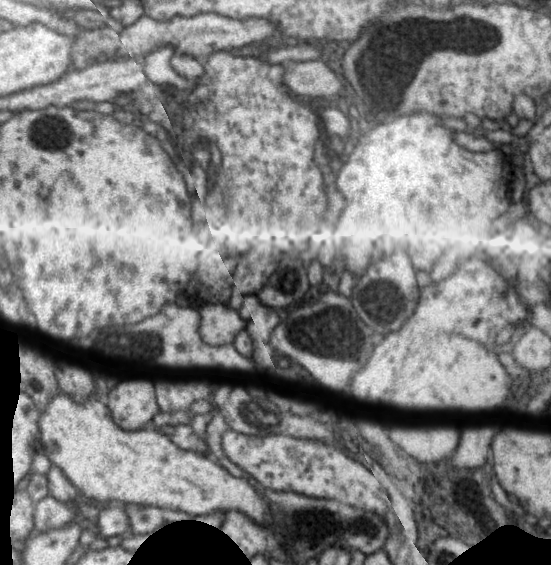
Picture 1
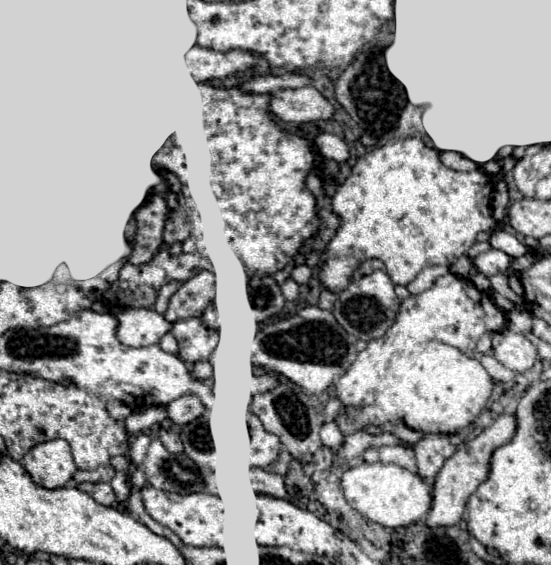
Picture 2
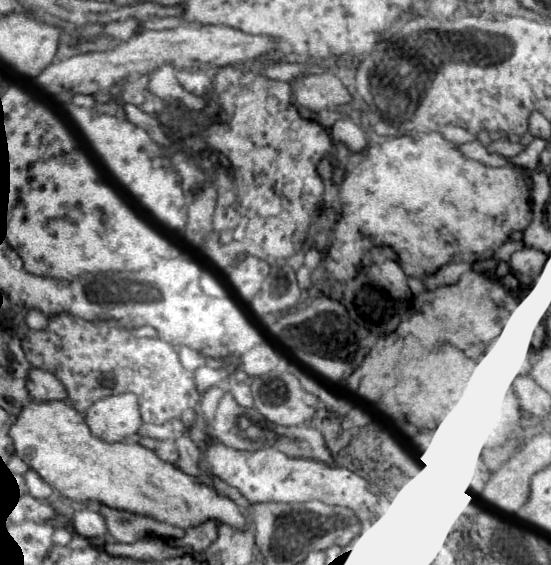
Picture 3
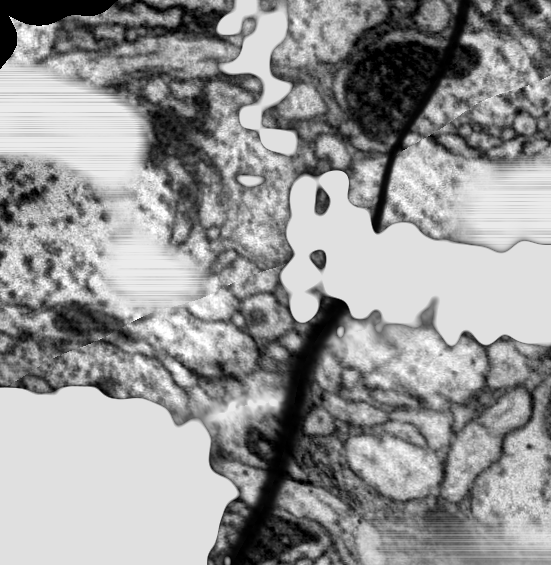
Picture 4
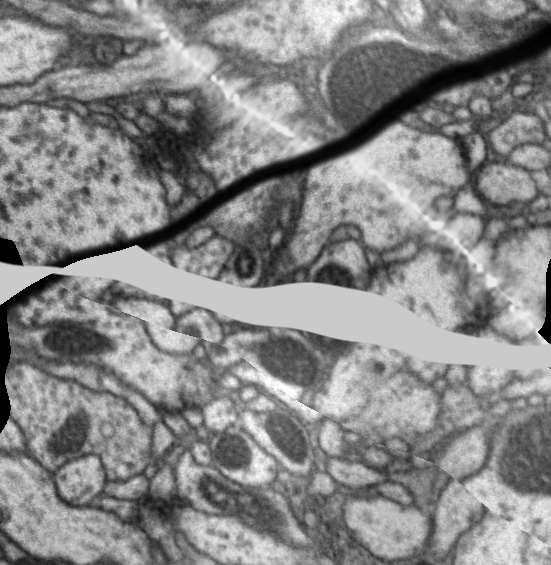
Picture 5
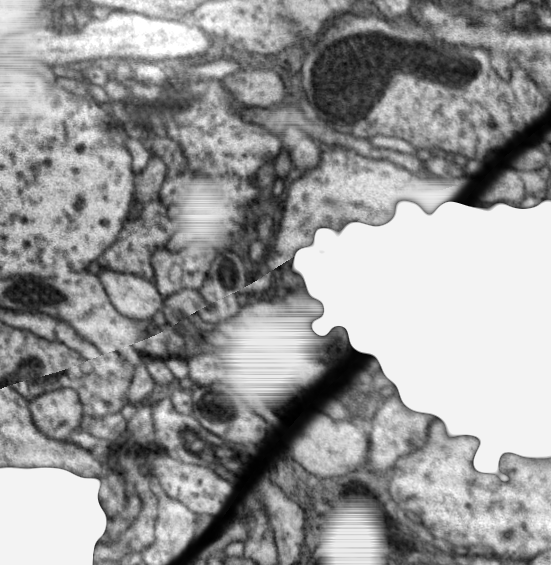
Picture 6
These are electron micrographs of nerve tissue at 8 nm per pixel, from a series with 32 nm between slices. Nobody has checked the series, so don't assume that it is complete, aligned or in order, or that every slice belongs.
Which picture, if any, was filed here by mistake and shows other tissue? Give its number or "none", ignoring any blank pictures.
none

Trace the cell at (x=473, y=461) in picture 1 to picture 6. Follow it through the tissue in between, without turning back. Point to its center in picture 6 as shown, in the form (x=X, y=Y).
(x=402, y=426)

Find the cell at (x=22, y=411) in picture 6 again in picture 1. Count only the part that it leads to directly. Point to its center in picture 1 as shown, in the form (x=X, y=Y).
(x=144, y=467)

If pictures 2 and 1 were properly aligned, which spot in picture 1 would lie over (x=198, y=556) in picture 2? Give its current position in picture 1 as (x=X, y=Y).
(x=276, y=501)

